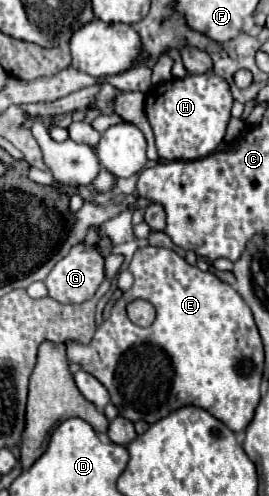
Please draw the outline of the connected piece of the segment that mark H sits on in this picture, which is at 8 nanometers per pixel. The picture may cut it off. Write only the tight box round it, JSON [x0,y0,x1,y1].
[145,74,233,160]

